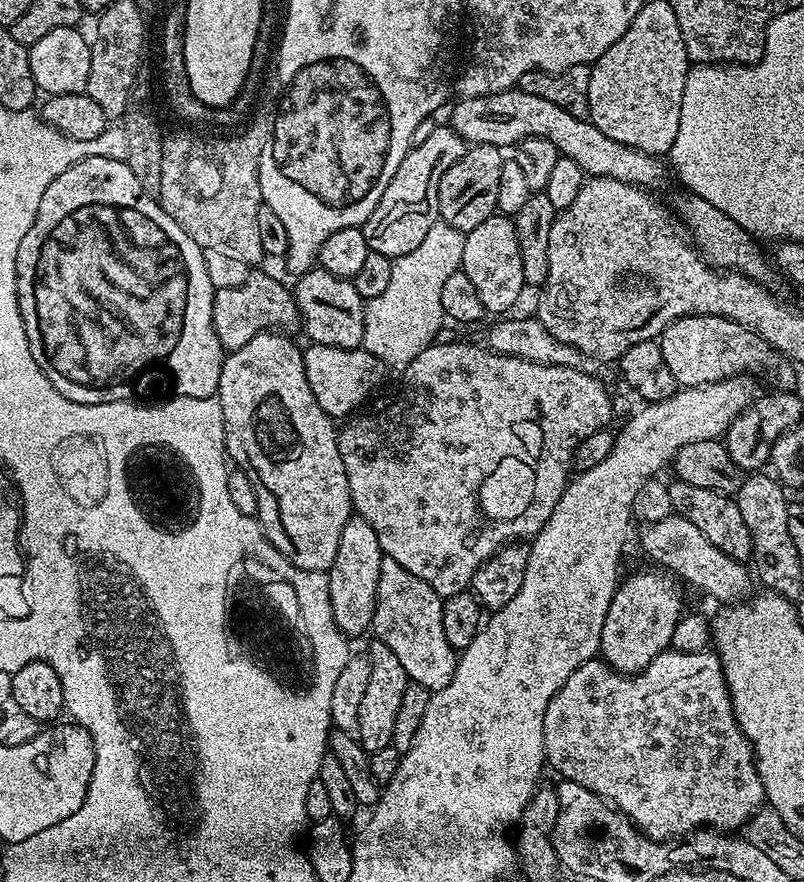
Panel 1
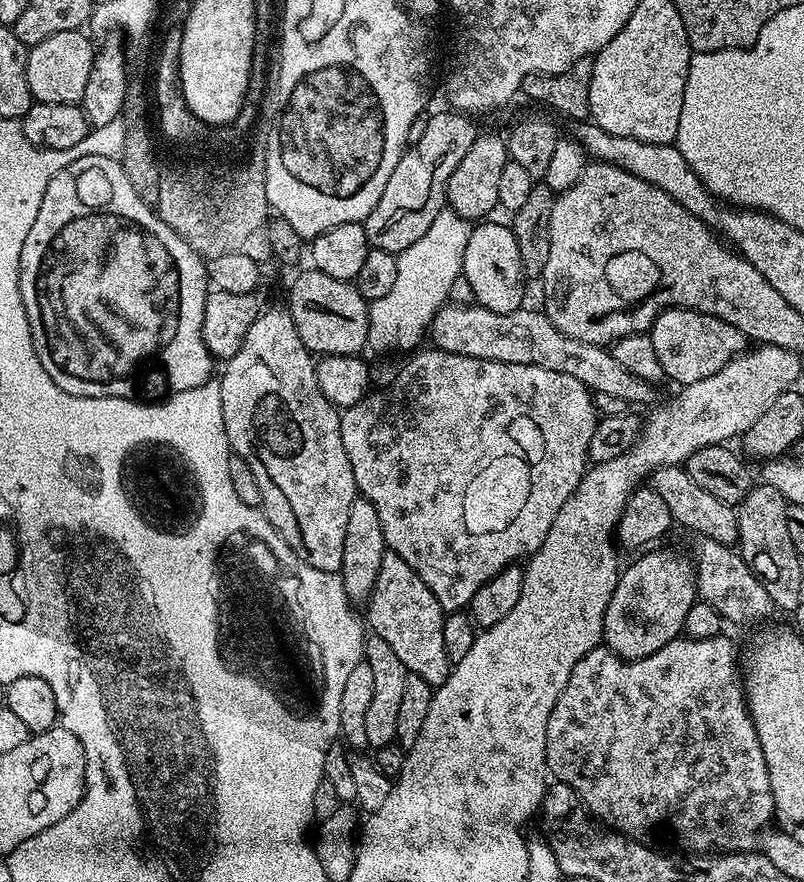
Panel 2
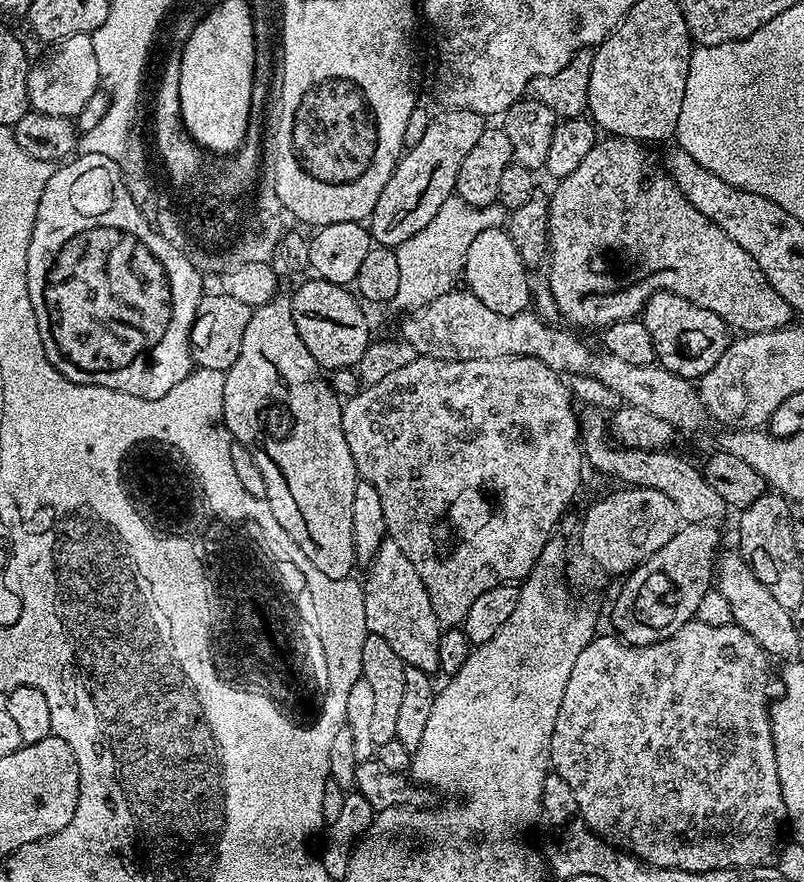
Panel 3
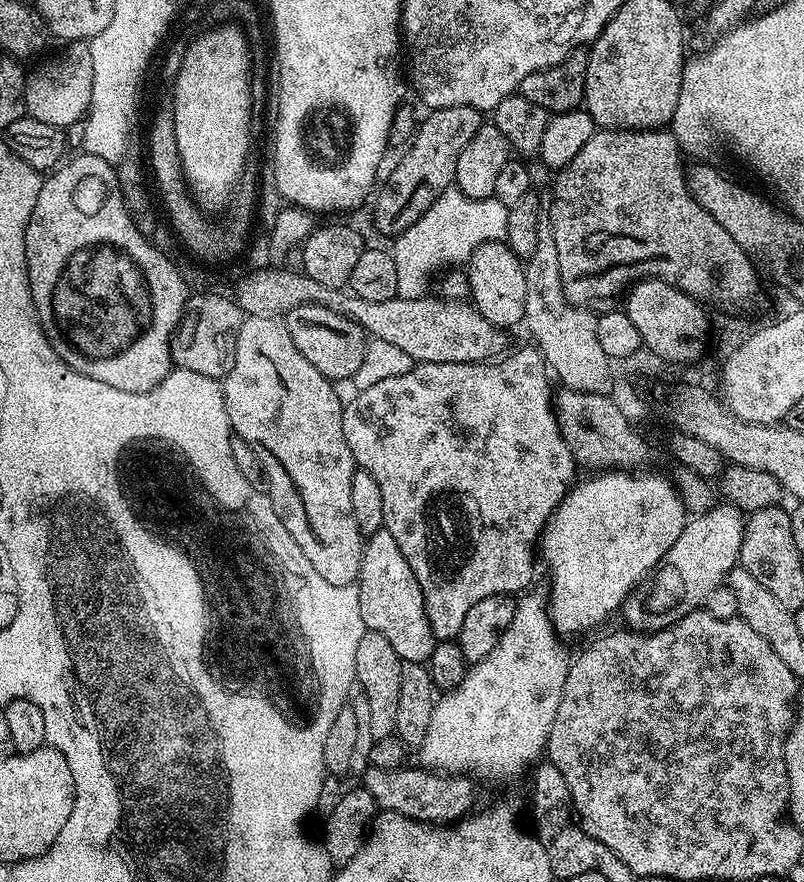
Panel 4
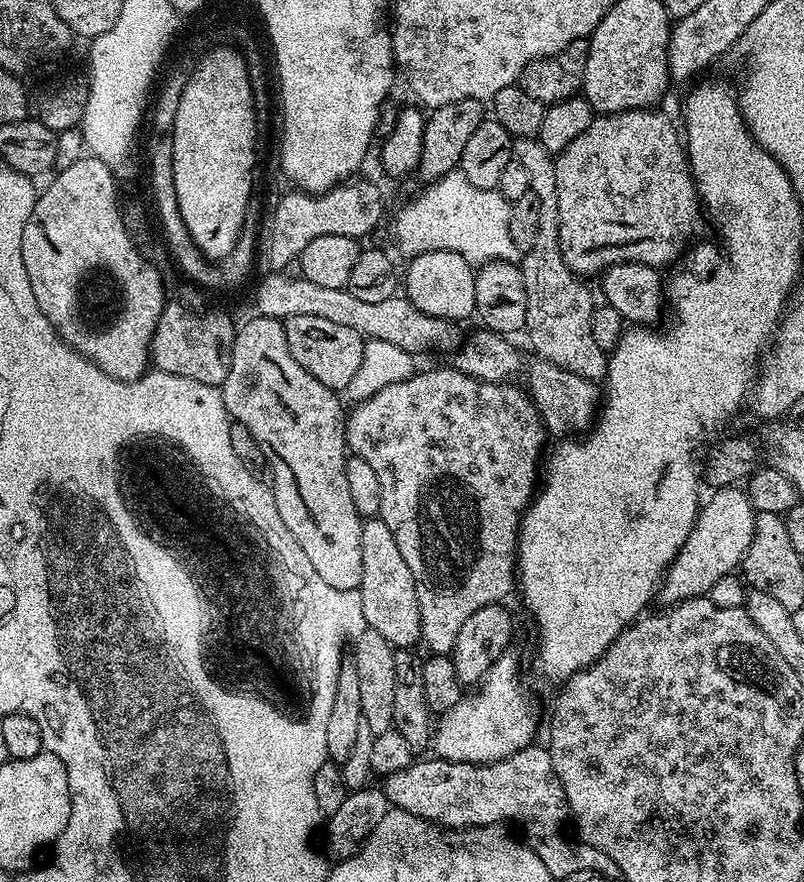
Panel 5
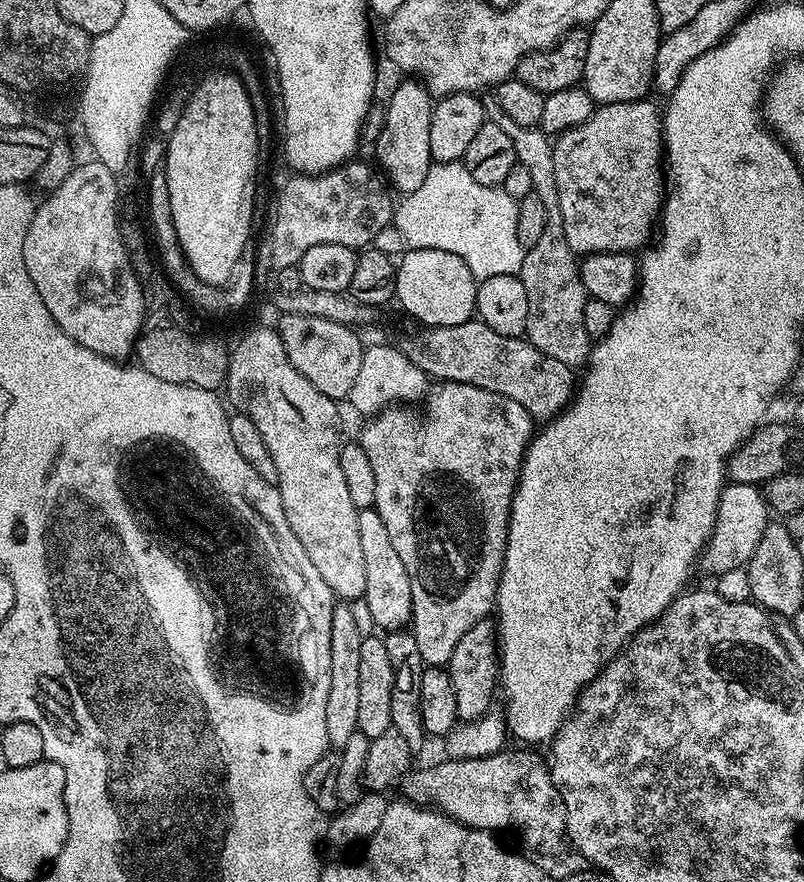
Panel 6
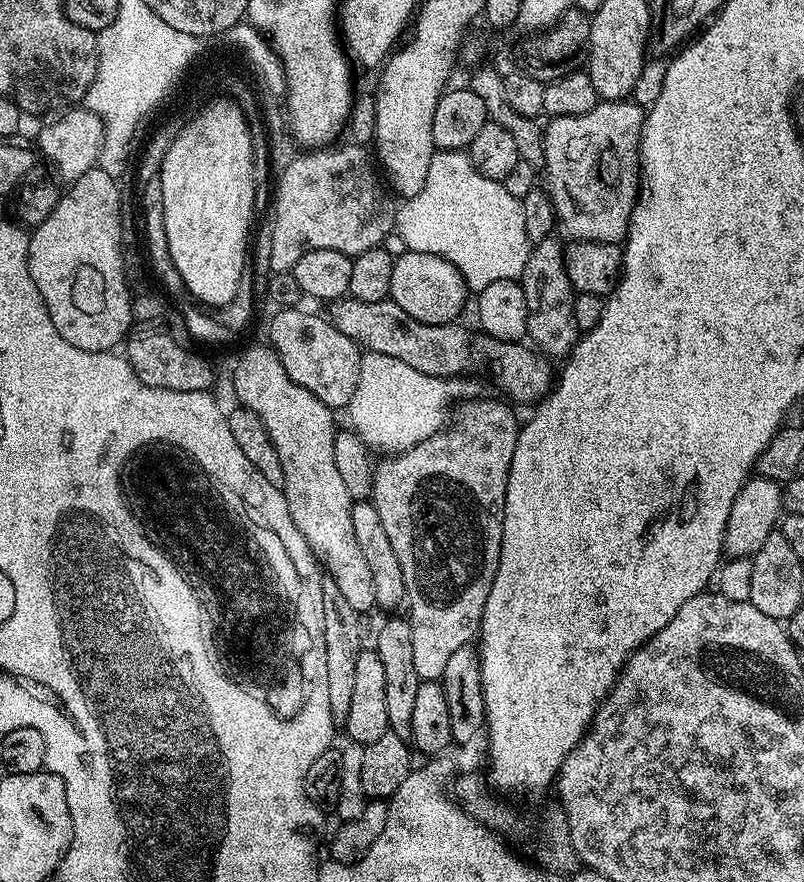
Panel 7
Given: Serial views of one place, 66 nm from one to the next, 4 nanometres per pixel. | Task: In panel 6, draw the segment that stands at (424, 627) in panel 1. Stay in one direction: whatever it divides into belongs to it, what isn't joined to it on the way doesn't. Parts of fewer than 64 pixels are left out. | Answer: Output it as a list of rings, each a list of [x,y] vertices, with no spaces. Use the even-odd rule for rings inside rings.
[[[375,507],[362,508],[358,511],[358,538],[362,545],[362,558],[366,565],[366,590],[362,601],[363,607],[368,607],[368,616],[384,628],[385,633],[399,632],[407,629],[412,623],[412,599],[410,598],[410,577],[406,574],[406,566],[402,566],[402,558],[398,558],[394,545],[390,543],[390,534],[382,518],[376,513]]]

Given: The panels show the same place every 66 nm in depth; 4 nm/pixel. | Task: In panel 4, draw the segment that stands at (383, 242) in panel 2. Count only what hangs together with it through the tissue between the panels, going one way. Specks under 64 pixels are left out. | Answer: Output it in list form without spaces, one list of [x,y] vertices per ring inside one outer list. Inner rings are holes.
[[[450,106],[449,108],[437,108],[429,111],[421,119],[420,127],[416,129],[416,135],[412,137],[407,145],[404,157],[392,168],[392,173],[388,176],[388,181],[384,185],[379,185],[376,196],[376,209],[372,216],[376,219],[376,228],[387,238],[395,238],[402,230],[409,228],[430,208],[430,206],[440,197],[441,194],[453,187],[456,178],[456,167],[458,166],[458,154],[466,150],[466,142],[474,138],[474,134],[480,129],[482,123],[482,113],[470,106]]]

